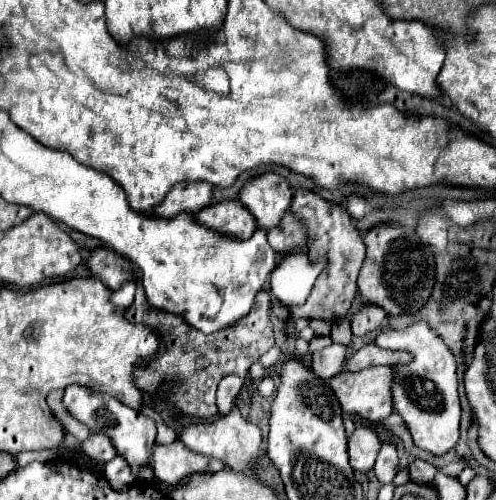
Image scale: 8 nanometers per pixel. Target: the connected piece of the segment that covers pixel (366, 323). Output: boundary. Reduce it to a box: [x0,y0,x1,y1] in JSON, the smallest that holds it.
[352,305,386,337]

